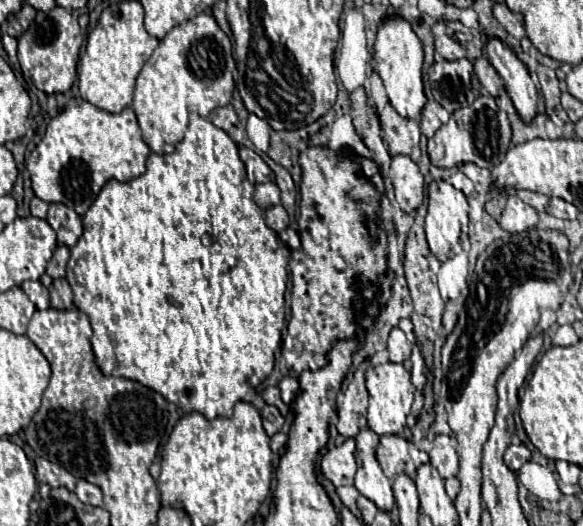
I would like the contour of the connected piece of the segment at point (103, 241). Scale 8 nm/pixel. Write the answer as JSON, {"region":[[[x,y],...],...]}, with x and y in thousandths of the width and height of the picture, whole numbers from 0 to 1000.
{"region":[[[338,215],[324,219],[324,245],[317,260],[304,272],[300,287],[290,295],[259,291],[252,302],[252,325],[218,348],[187,344],[163,386],[142,413],[142,447],[132,466],[122,473],[122,492],[115,500],[115,534],[125,549],[125,576],[136,591],[153,603],[160,622],[156,660],[163,671],[163,690],[177,713],[211,717],[235,724],[269,747],[276,747],[290,766],[304,770],[317,789],[345,785],[358,800],[372,793],[396,793],[400,770],[424,751],[427,740],[448,732],[468,705],[472,667],[482,656],[482,633],[491,622],[489,549],[492,549],[492,500],[496,500],[496,470],[479,454],[479,447],[455,428],[455,405],[434,382],[434,352],[424,344],[420,314],[410,302],[407,276],[393,264],[393,257],[372,245],[362,230],[341,222]]]}

